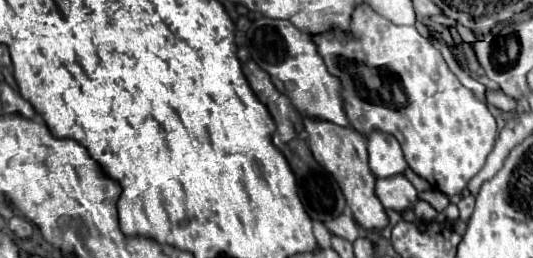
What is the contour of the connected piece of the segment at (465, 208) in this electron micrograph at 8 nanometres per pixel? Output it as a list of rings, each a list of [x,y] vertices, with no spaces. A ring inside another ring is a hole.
[[[469,195],[469,197],[463,197],[461,201],[459,201],[459,217],[463,219],[463,221],[467,221],[469,217],[471,217],[471,213],[473,213],[473,207],[475,207],[475,197],[473,195]]]

